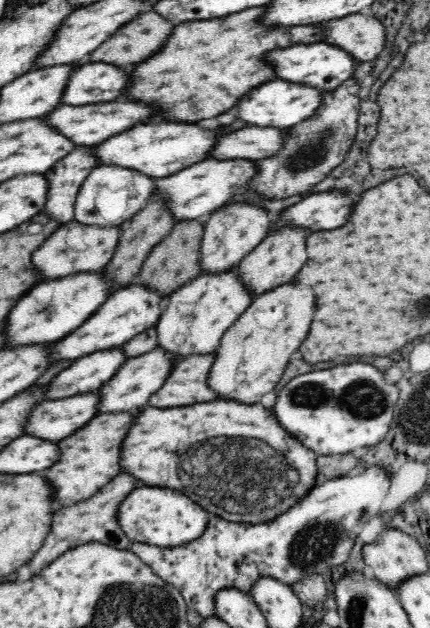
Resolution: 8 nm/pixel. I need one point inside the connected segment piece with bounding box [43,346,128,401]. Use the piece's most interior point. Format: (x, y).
(89, 372)

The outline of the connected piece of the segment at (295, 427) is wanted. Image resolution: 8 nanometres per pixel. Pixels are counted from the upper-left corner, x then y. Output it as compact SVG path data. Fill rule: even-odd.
M358 362L296 376L276 392L276 402L271 410L278 424L317 456L349 454L356 448L374 447L383 442L391 430L394 407L398 398L397 386L388 385L383 379L383 372L370 364L358 364Z

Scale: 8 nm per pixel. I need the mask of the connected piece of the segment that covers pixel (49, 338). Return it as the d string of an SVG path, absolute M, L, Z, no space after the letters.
M103 270L80 272L76 276L66 276L62 280L38 284L10 310L4 328L4 348L59 341L90 318L112 292L114 288L111 286L111 280L103 276Z

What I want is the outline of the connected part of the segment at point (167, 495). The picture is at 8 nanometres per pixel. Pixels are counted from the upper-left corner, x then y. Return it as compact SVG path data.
M142 486L132 490L118 508L118 524L132 542L144 542L154 546L177 547L196 540L206 530L210 517L204 508L192 502L188 496L156 486Z

